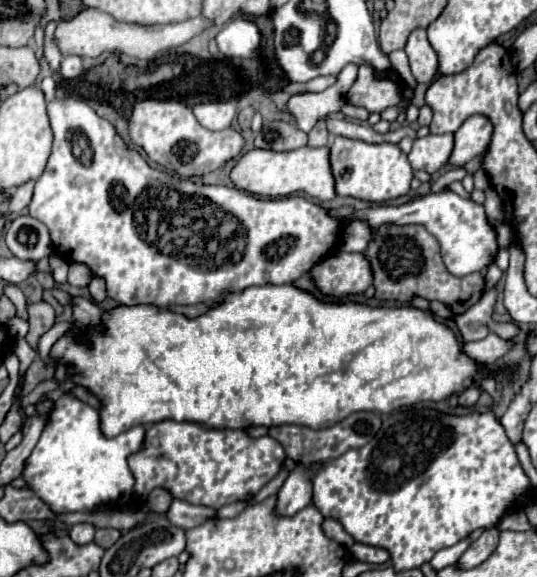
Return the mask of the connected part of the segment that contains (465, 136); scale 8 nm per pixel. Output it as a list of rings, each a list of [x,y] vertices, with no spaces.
[[[470,116],[454,134],[454,150],[450,154],[450,166],[464,166],[468,160],[480,156],[492,136],[492,124],[486,116]]]

